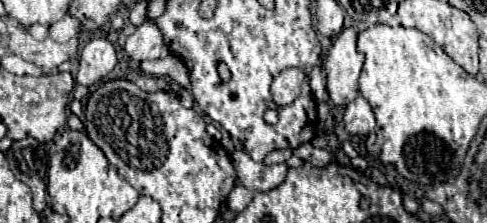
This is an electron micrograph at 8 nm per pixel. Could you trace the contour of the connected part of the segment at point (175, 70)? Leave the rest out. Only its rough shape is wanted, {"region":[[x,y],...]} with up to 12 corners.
{"region":[[178,57],[142,61],[140,69],[154,77],[172,77],[182,87],[190,83]]}

